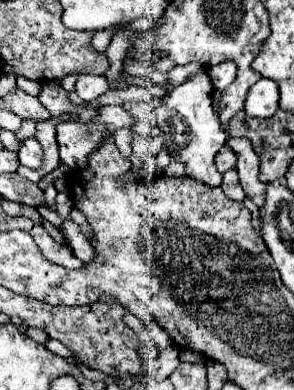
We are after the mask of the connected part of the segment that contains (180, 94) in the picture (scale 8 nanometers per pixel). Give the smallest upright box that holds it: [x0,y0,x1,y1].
[156,69,226,187]

